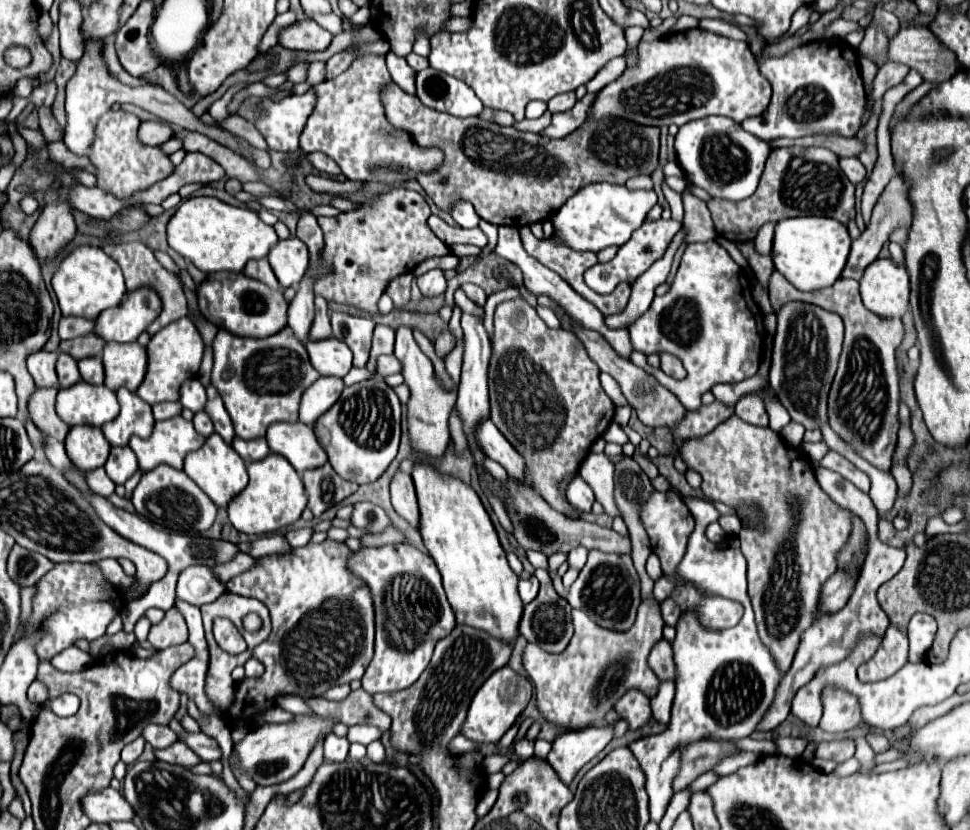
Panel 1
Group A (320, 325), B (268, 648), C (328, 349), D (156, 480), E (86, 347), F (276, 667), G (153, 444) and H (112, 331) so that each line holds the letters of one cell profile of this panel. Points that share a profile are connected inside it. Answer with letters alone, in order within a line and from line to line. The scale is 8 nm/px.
A
B F
C
D
E
G
H

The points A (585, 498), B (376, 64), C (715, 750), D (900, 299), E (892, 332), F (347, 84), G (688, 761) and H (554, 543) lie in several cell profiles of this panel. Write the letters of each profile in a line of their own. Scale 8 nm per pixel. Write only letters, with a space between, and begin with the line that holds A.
A
B F
C G
D
E
H

